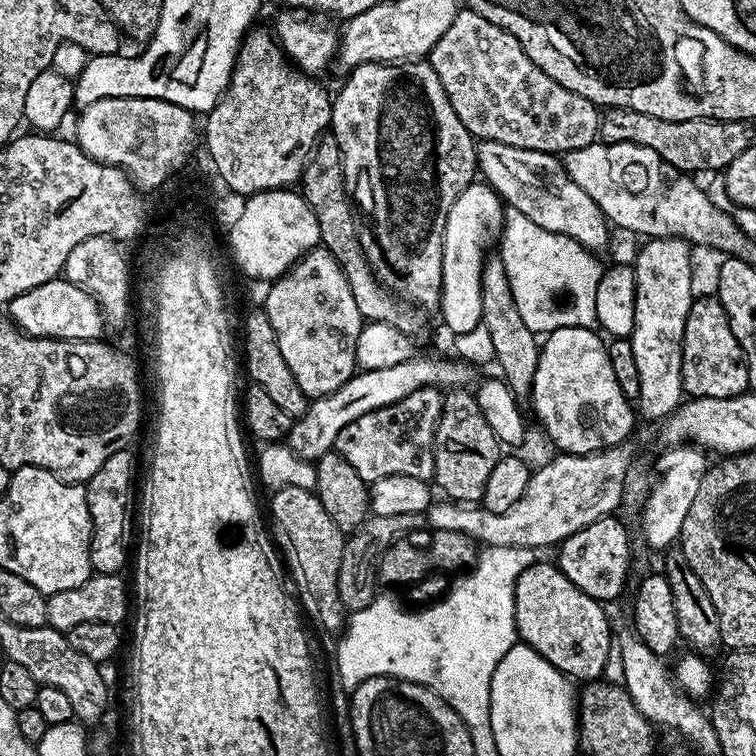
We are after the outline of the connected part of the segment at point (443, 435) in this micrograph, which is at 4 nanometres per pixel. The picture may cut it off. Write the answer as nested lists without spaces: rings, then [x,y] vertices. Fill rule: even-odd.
[[[461,386],[443,393],[440,402],[440,421],[436,423],[436,443],[434,450],[434,484],[445,492],[447,499],[472,506],[483,501],[486,478],[490,470],[500,461],[502,445],[497,440],[486,414],[478,406],[475,395],[467,387]]]

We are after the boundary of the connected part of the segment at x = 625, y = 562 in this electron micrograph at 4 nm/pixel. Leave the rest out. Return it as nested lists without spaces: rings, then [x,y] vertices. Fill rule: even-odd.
[[[615,515],[598,518],[598,522],[590,522],[578,534],[570,534],[558,545],[561,572],[586,594],[590,594],[601,602],[616,600],[624,592],[628,584],[628,571],[632,568],[632,544],[628,541],[628,528]]]

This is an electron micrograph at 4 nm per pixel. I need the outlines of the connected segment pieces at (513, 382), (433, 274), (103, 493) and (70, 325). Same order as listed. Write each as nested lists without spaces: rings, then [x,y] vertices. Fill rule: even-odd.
[[[492,254],[485,259],[480,281],[484,315],[482,325],[490,332],[494,360],[496,364],[500,363],[499,375],[517,398],[531,397],[534,370],[538,370],[540,344],[537,333],[531,332],[526,322],[522,322],[522,314],[518,314],[518,306],[514,306],[514,294],[510,290],[510,282],[506,278],[504,263],[501,262],[499,255]]]
[[[401,62],[399,64],[359,64],[356,68],[351,69],[347,73],[348,81],[340,88],[340,93],[335,93],[332,101],[332,122],[330,125],[330,135],[338,142],[340,153],[344,159],[344,179],[350,185],[350,196],[354,201],[355,211],[358,213],[359,219],[362,221],[362,231],[360,232],[360,245],[368,259],[368,265],[373,274],[378,278],[378,282],[389,292],[395,294],[403,303],[411,306],[416,310],[423,310],[425,313],[435,313],[440,307],[440,291],[442,290],[442,242],[444,241],[444,227],[446,226],[446,218],[450,206],[454,206],[454,202],[458,198],[458,194],[462,194],[462,190],[466,190],[466,186],[473,183],[474,177],[478,172],[476,162],[476,146],[477,141],[466,130],[466,126],[462,126],[462,122],[458,118],[458,114],[454,114],[454,106],[450,106],[450,98],[446,94],[446,90],[442,90],[442,82],[438,82],[438,74],[432,69],[431,63],[428,62]]]
[[[125,450],[118,454],[110,454],[106,462],[102,462],[102,470],[86,481],[88,494],[88,509],[92,519],[92,545],[90,546],[90,562],[93,573],[115,576],[123,573],[124,567],[129,567],[128,547],[132,544],[132,507],[136,504],[136,460],[131,451]]]
[[[57,278],[51,280],[50,282],[42,282],[42,286],[34,286],[34,290],[26,290],[26,294],[18,294],[18,298],[8,301],[6,305],[6,312],[12,323],[15,324],[20,331],[27,334],[27,336],[41,336],[42,338],[50,338],[52,336],[55,340],[99,340],[105,335],[103,332],[104,324],[106,325],[106,317],[100,310],[99,302],[97,302],[97,300],[95,300],[95,298],[86,290],[82,290],[78,286],[74,286],[71,282],[69,282],[69,280],[63,278]]]

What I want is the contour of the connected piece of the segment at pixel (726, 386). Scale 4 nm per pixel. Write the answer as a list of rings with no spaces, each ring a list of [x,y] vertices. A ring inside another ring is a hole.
[[[697,295],[690,306],[690,314],[686,314],[686,330],[682,338],[682,386],[689,397],[695,398],[734,398],[745,395],[748,387],[748,361],[744,359],[744,351],[734,338],[734,330],[730,330],[730,318],[722,306],[719,295]]]

